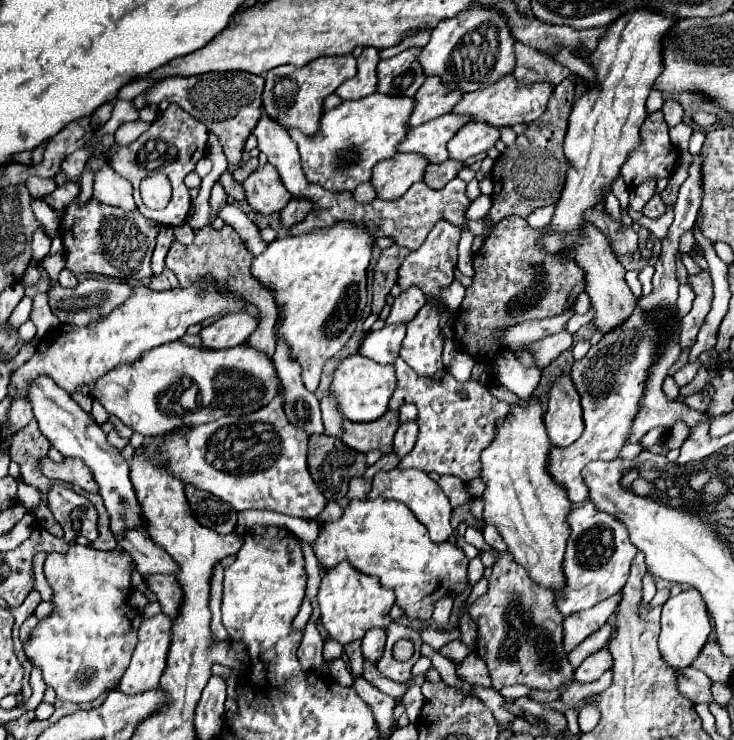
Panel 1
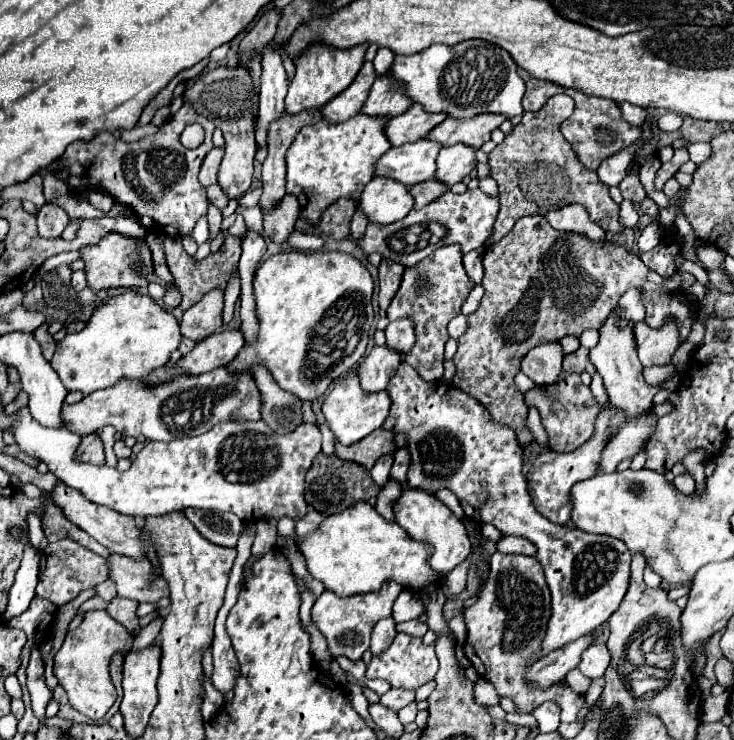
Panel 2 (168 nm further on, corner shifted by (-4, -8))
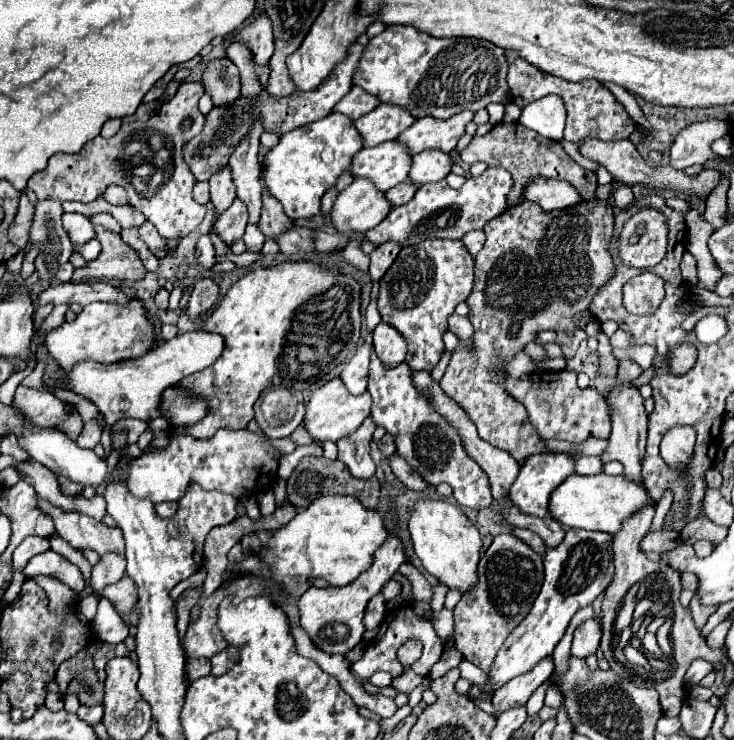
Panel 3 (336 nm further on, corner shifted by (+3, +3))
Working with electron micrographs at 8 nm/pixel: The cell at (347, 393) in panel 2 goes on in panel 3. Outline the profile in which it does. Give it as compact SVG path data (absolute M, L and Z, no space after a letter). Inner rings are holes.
M336 377L332 381L328 381L326 385L322 385L320 389L316 389L306 405L306 417L304 417L304 427L310 433L310 437L314 441L338 441L350 433L354 433L362 421L370 415L370 405L372 399L368 397L368 393L360 395L360 397L352 397L346 389L344 383Z

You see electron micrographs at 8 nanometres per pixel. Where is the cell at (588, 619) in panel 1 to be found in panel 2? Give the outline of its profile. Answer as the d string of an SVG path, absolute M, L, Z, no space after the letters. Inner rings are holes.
M599 628L571 644L565 644L563 648L549 652L547 656L543 656L543 660L539 660L531 666L531 670L527 672L527 680L535 682L539 688L547 688L551 684L561 682L569 670L579 666L583 650L587 650L591 644L595 644L597 638L599 638Z

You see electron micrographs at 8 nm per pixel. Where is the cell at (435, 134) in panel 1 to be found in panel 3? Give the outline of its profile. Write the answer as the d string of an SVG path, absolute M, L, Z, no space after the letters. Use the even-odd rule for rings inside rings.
M386 141L376 147L360 149L352 159L352 177L368 177L376 189L382 193L406 181L408 165L412 165L412 157L404 145L396 141Z

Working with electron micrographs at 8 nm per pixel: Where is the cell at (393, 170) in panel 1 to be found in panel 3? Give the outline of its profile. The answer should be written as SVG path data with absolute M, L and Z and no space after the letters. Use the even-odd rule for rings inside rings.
M354 179L334 201L330 211L332 227L338 233L366 233L376 227L392 205L384 201L384 193L374 189L368 179Z

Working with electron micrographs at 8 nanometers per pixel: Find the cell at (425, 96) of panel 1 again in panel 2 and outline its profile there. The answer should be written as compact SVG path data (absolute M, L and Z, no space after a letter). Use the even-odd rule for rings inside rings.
M413 104L407 112L391 118L387 122L385 134L393 146L401 146L401 144L425 138L445 118L447 118L445 112L431 114L431 112L425 112L421 104Z

